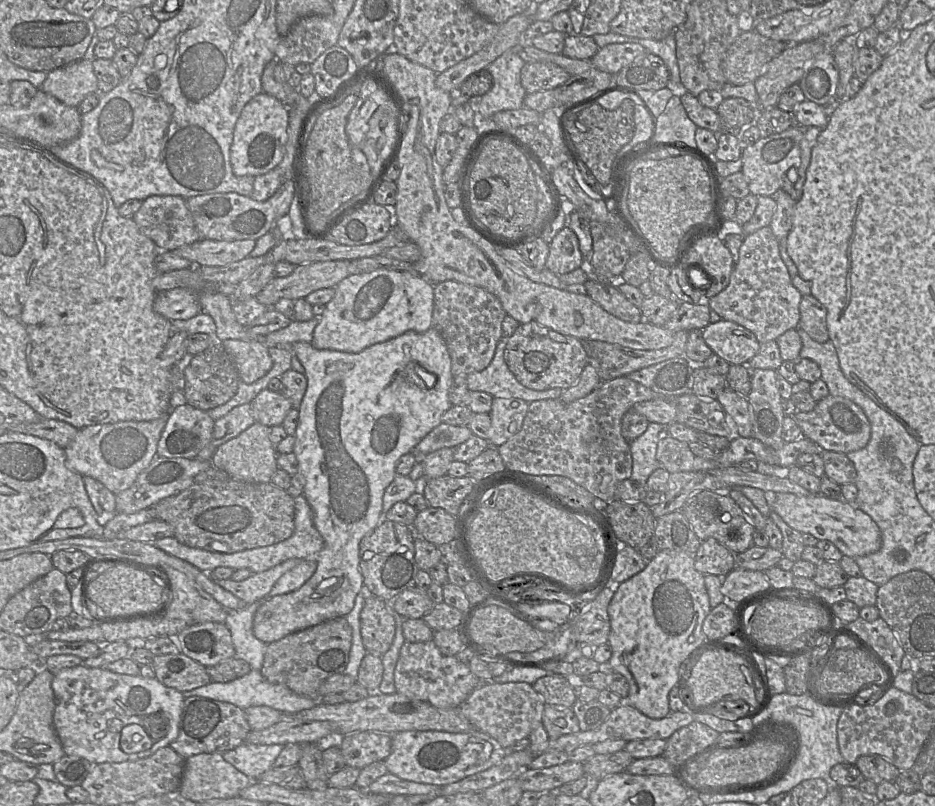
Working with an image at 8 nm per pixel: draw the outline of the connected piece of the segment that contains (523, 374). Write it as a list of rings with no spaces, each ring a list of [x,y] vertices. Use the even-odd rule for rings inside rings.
[[[529,322],[520,324],[507,339],[504,359],[509,370],[523,386],[536,391],[553,388],[566,390],[578,382],[588,363],[588,354],[581,340],[536,322]]]

